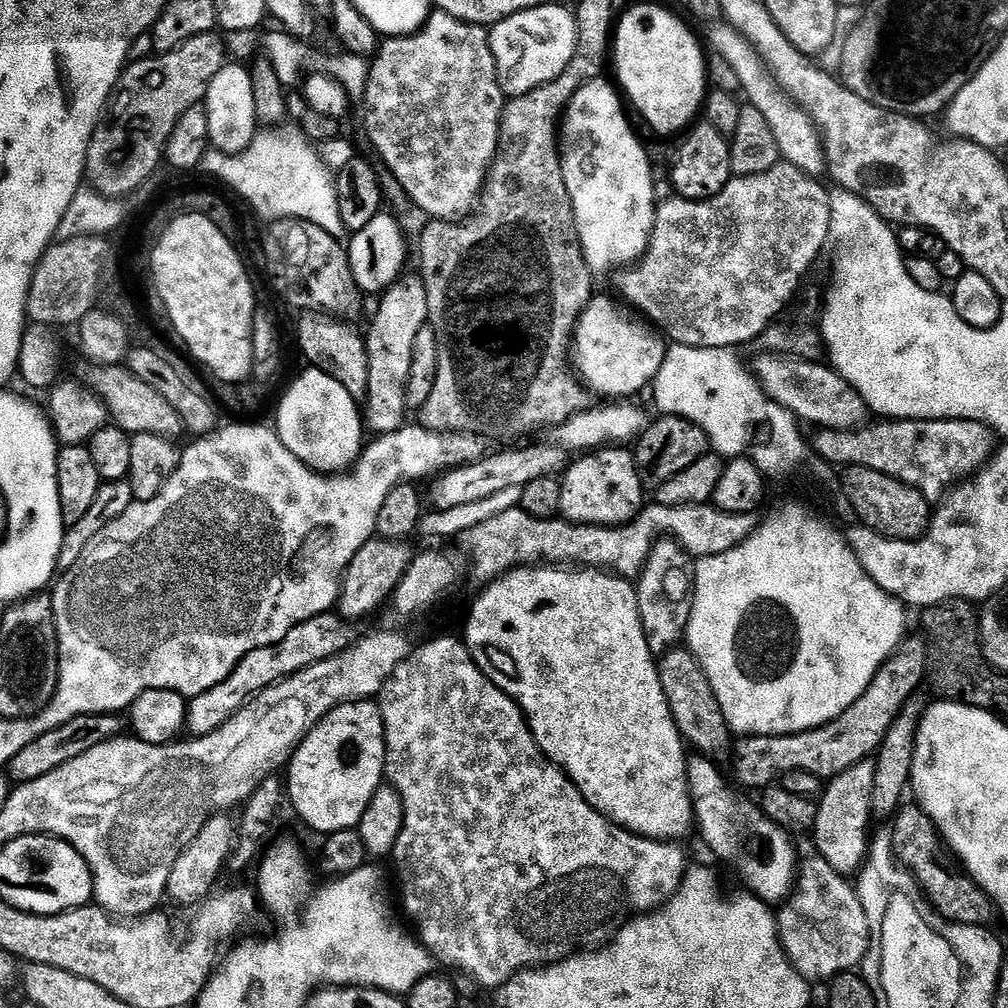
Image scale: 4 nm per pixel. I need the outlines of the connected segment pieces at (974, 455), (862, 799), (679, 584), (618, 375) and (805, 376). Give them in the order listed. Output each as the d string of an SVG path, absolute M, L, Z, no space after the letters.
M916 420L916 432L920 432L920 436L912 436L912 440L908 440L904 456L879 456L878 460L882 463L882 473L918 489L930 502L938 497L941 499L945 495L944 489L954 478L962 480L978 472L991 459L996 446L993 429L976 420Z
M872 758L864 759L850 766L844 773L827 781L822 795L818 800L816 811L815 851L827 864L848 878L861 871L864 855L868 852L868 823L874 820L872 810L872 795L874 794L877 761Z
M675 539L657 540L636 582L639 614L644 619L644 632L648 635L648 642L653 653L663 653L665 649L672 646L667 646L667 644L674 643L679 632L681 635L682 629L688 622L690 597L693 592L694 562L691 556Z
M593 295L574 331L574 352L580 355L577 360L575 357L575 367L577 364L588 372L589 378L606 395L618 396L614 398L632 398L635 392L647 389L658 374L669 347L665 337L651 323L628 312L623 312L608 296Z
M766 352L750 362L752 374L759 380L769 399L790 410L801 421L820 424L826 430L853 430L861 427L870 416L865 400L845 382L829 365L816 364L814 360L790 363L778 360Z

